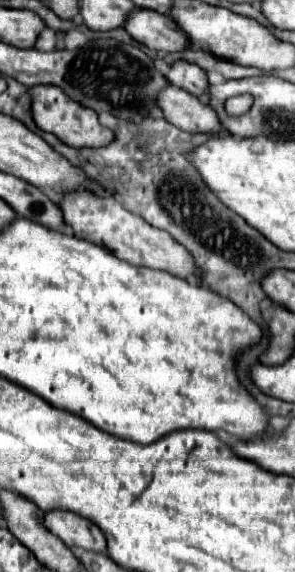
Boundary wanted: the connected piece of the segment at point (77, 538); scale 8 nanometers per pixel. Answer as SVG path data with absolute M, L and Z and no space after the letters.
M53 510L45 514L45 526L65 542L69 548L79 548L77 552L105 552L107 542L105 534L99 532L99 528L77 514L63 512L63 510Z

